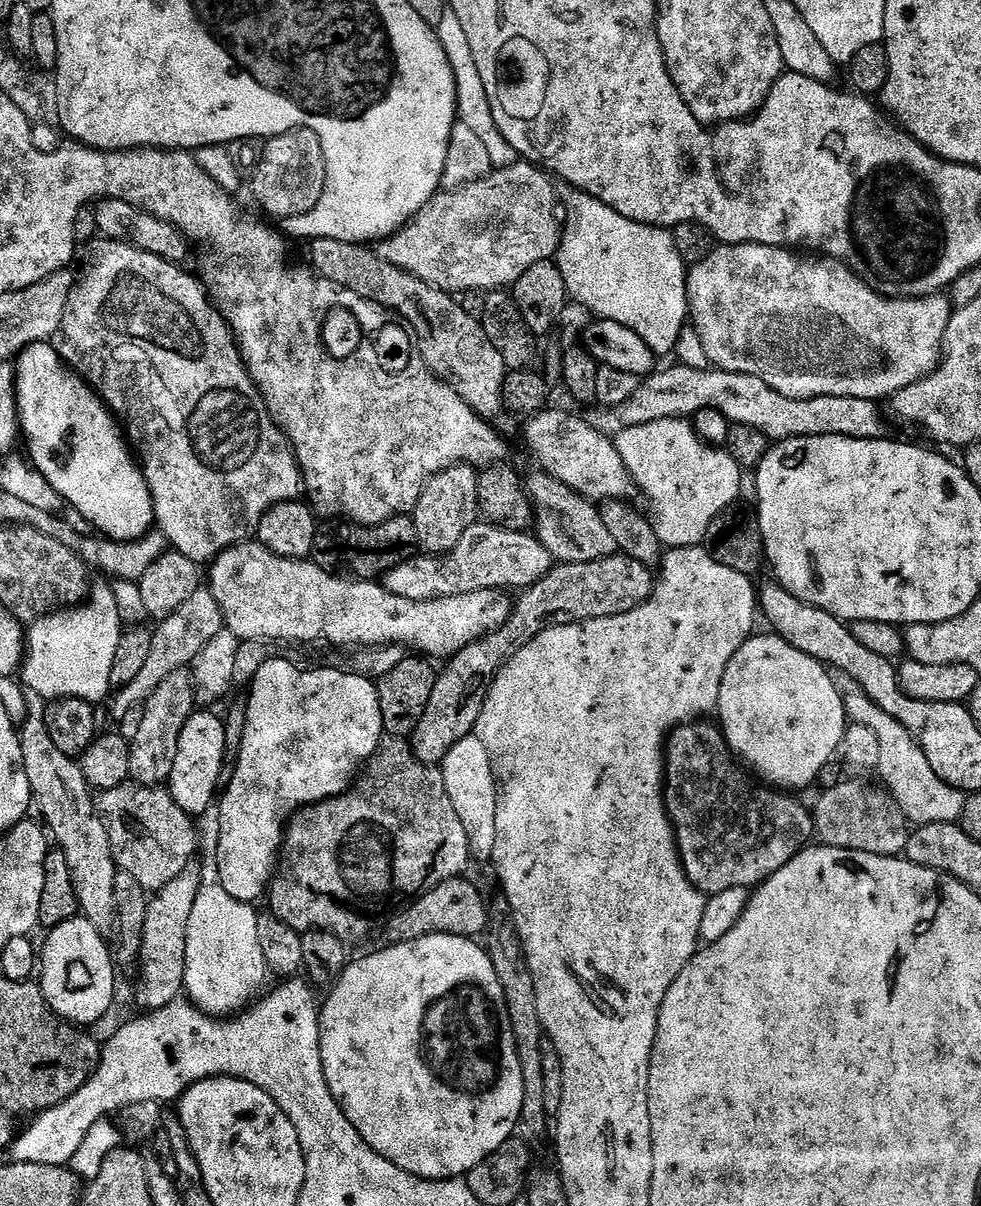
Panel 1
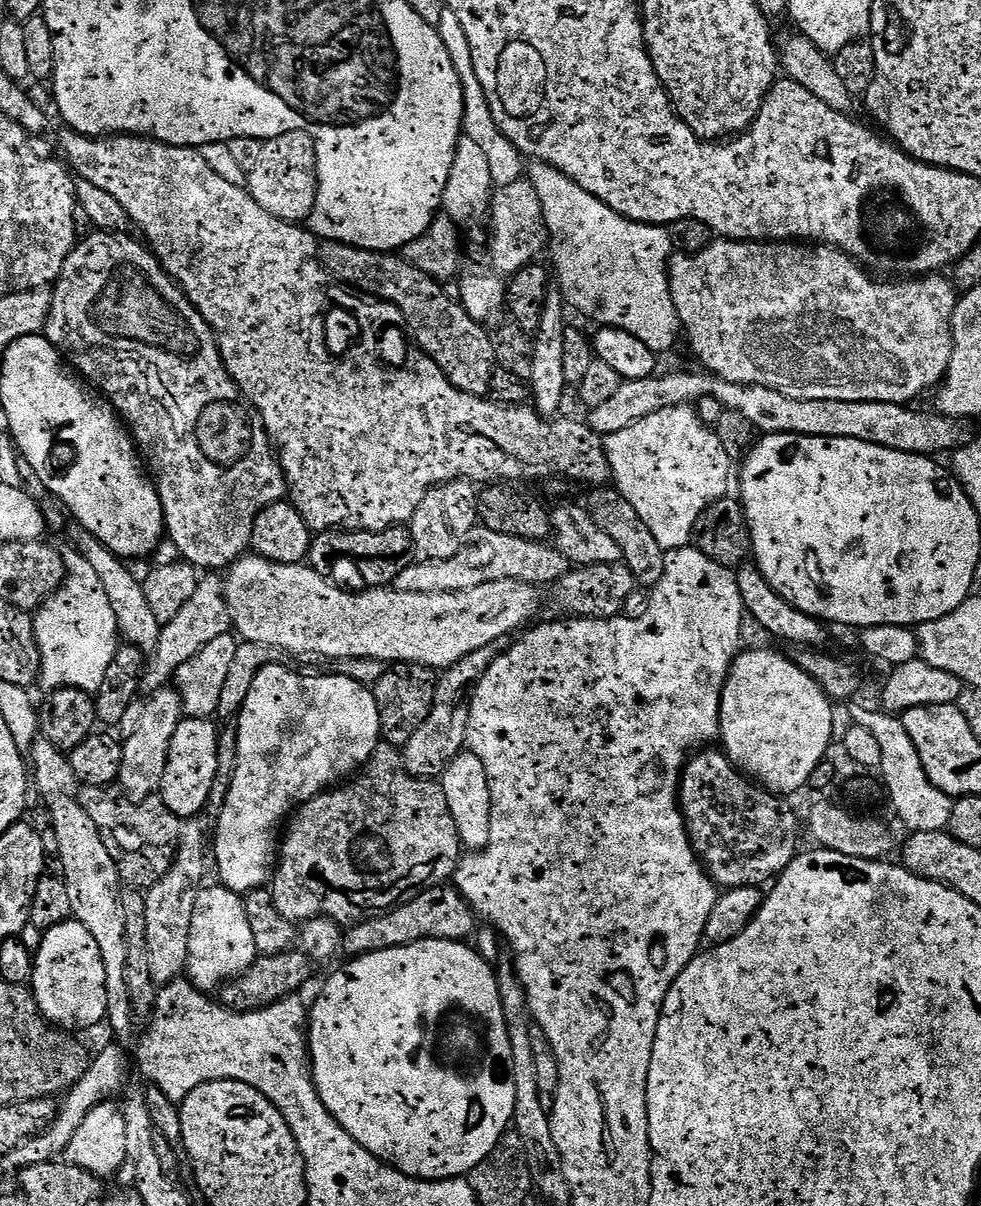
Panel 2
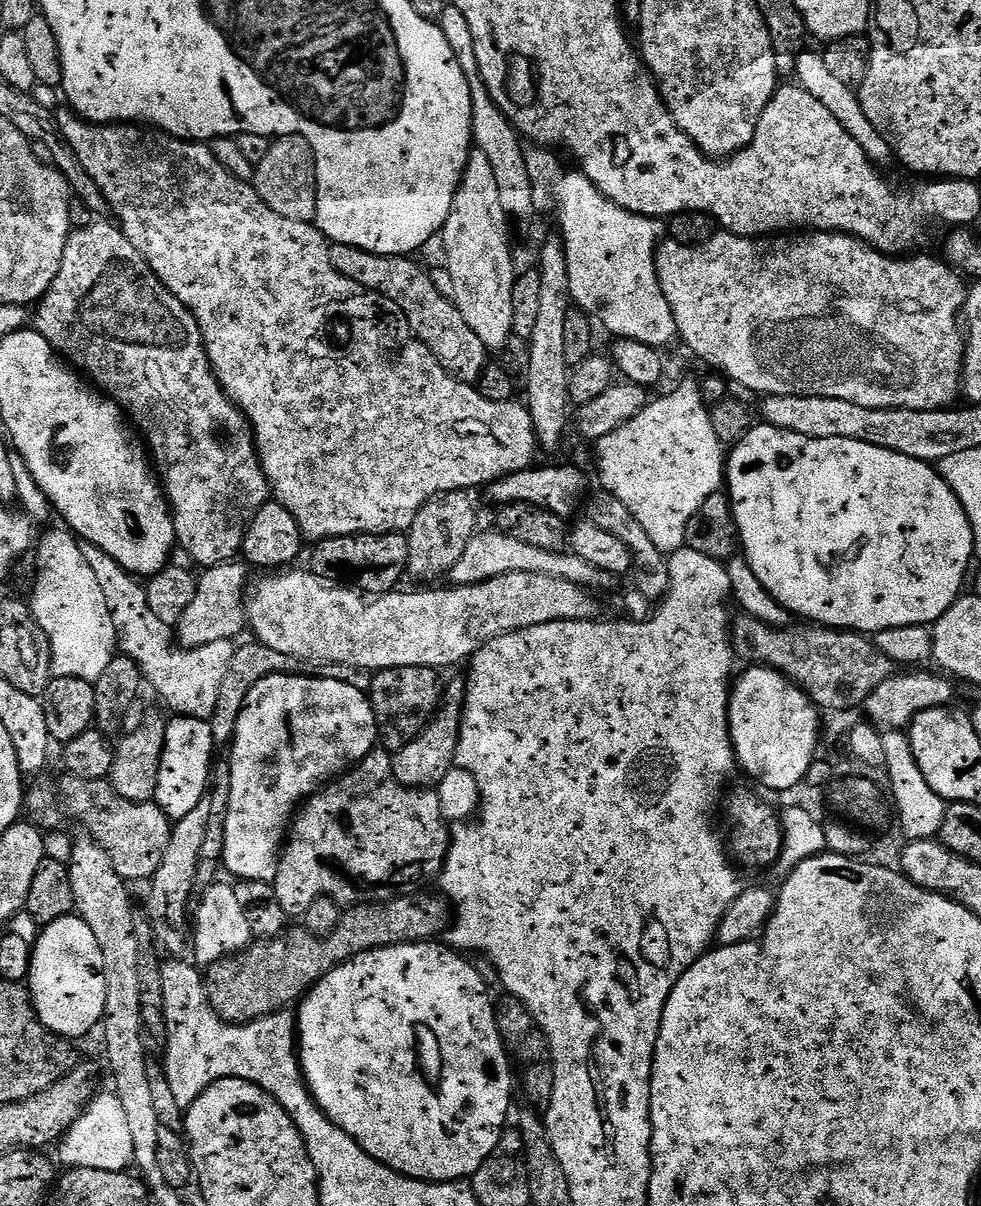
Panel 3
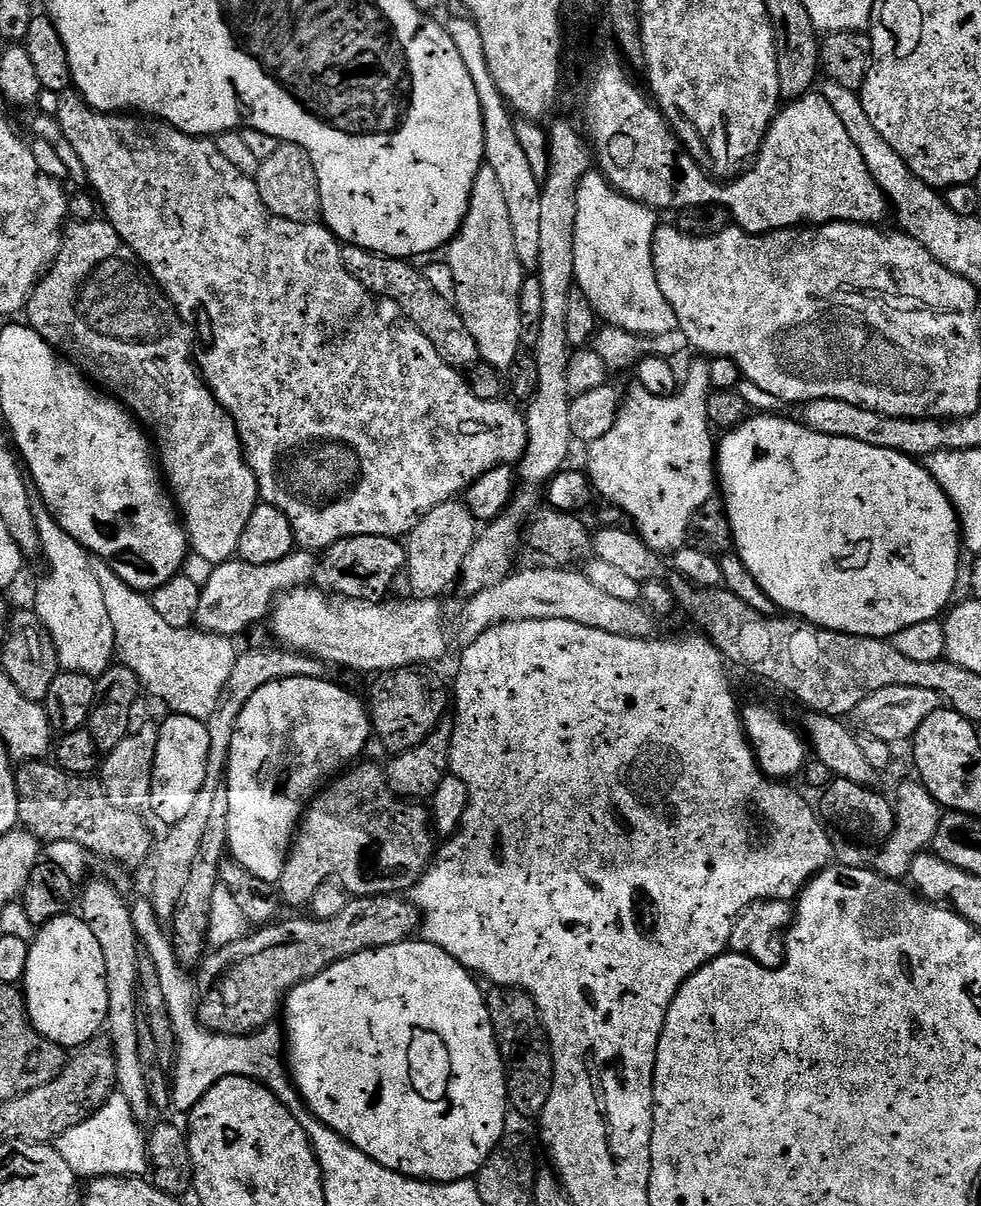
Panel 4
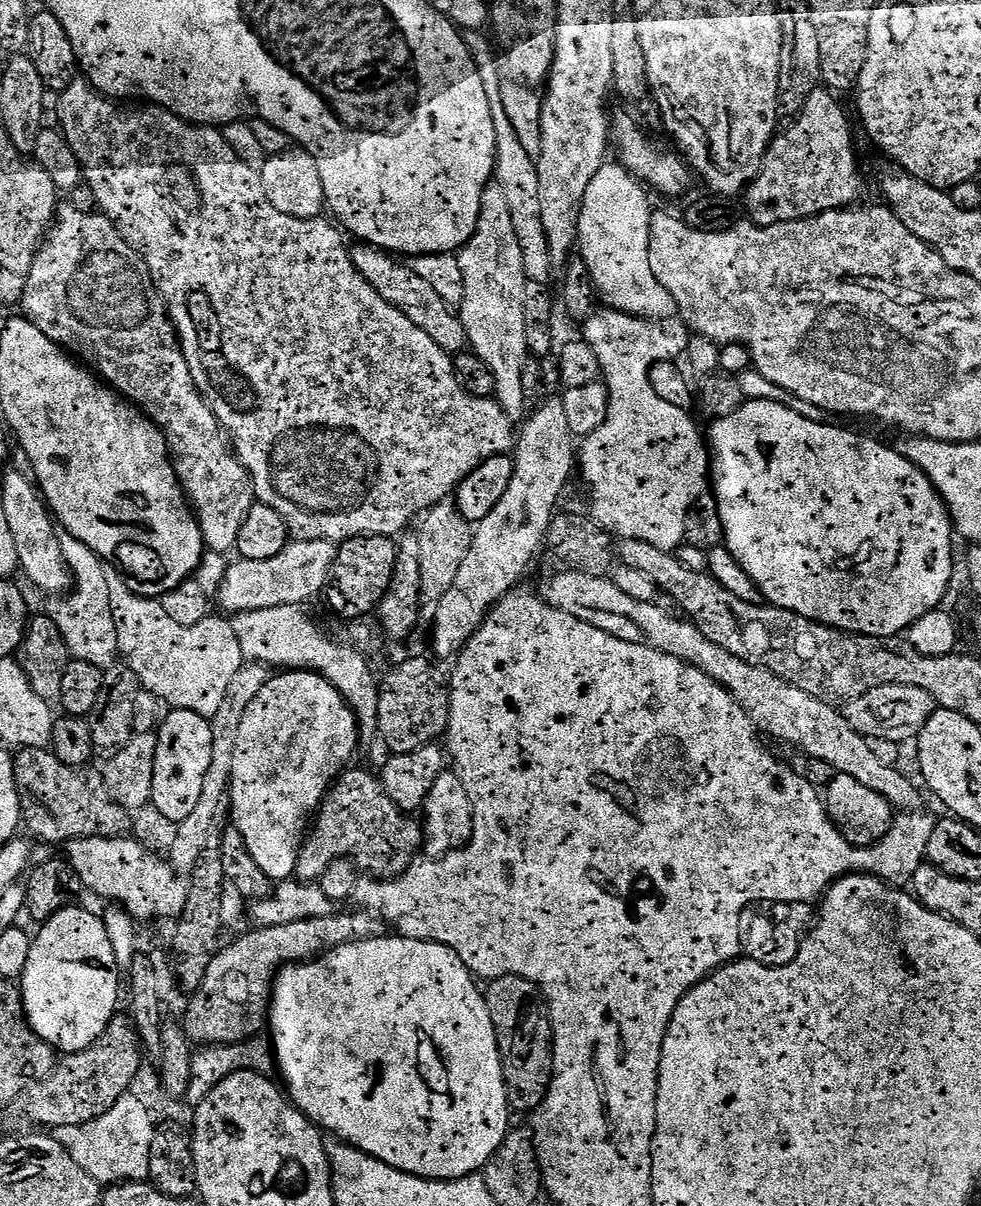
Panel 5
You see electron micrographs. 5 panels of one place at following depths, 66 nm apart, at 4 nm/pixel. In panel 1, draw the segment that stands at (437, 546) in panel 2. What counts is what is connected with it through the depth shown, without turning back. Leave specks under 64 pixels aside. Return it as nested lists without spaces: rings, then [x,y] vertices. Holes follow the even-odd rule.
[[[456,464],[445,472],[439,472],[424,485],[424,493],[414,509],[414,519],[418,530],[418,542],[425,553],[445,556],[458,542],[471,524],[477,523],[480,507],[478,506],[478,472],[470,464]]]

